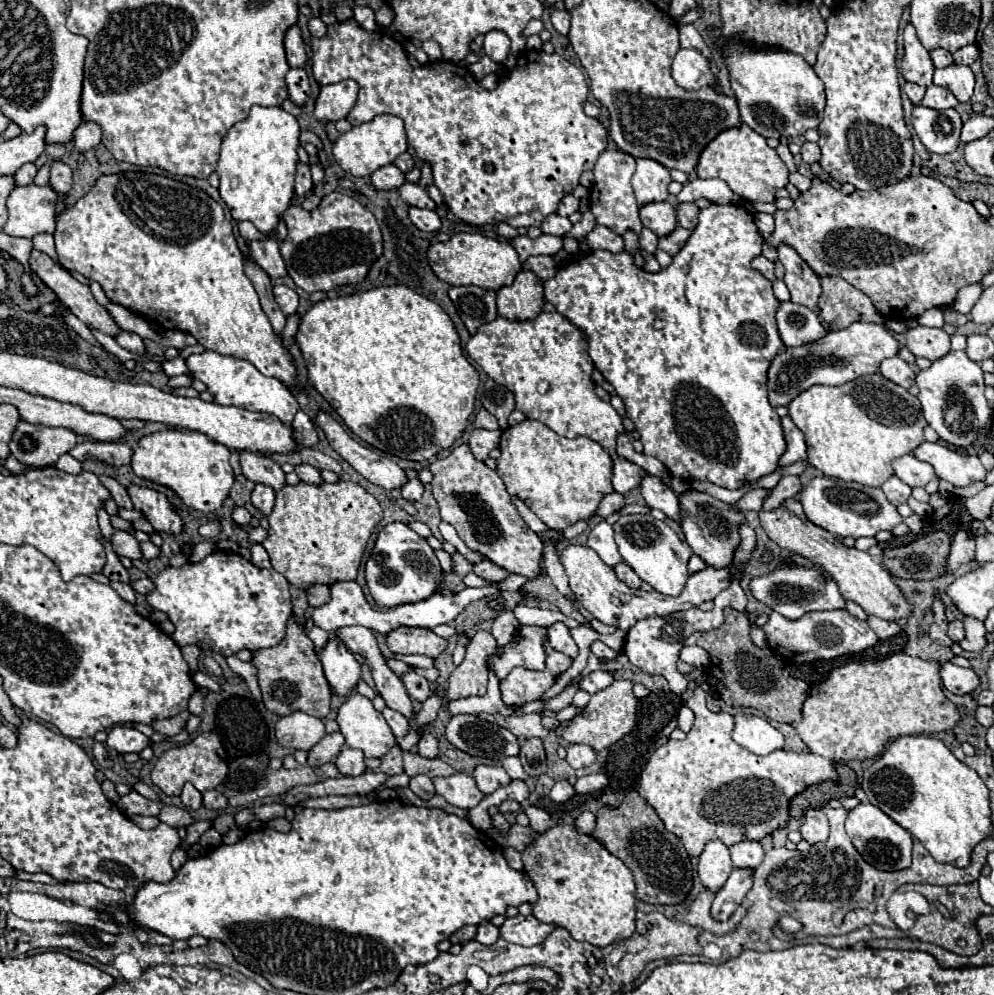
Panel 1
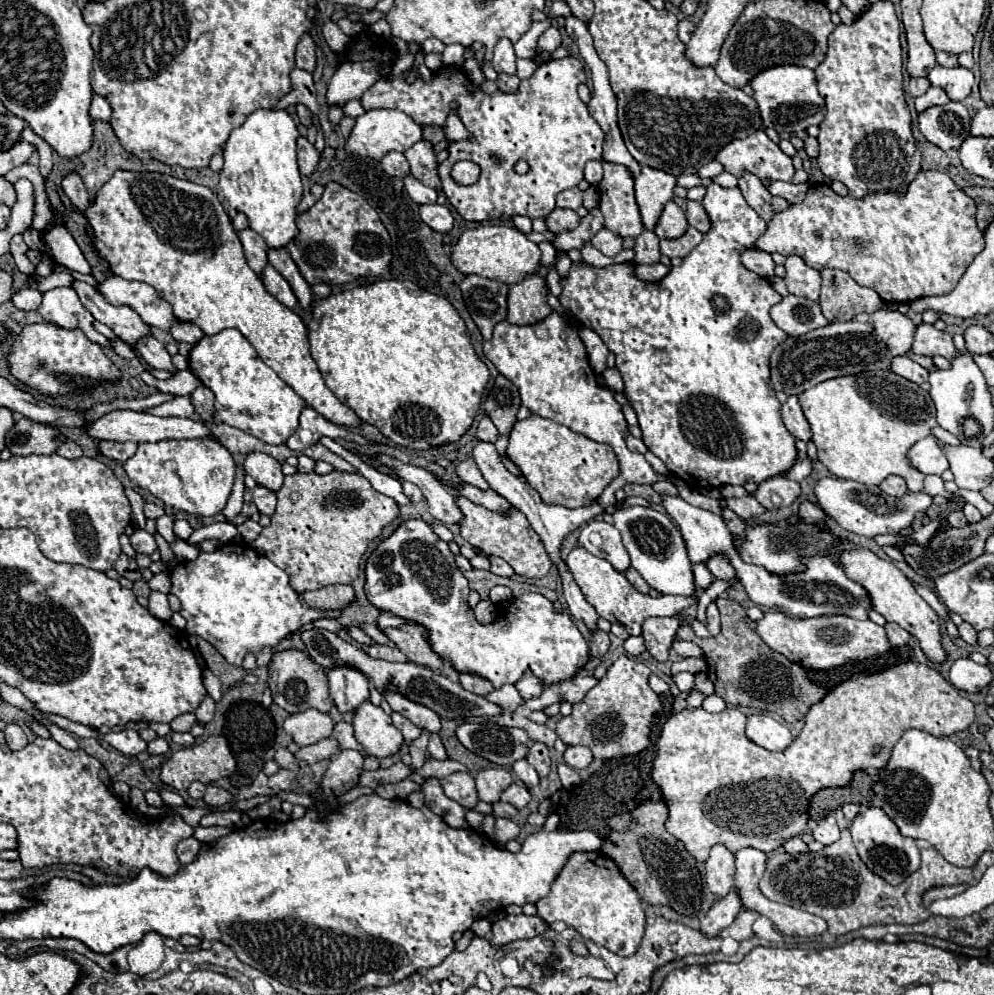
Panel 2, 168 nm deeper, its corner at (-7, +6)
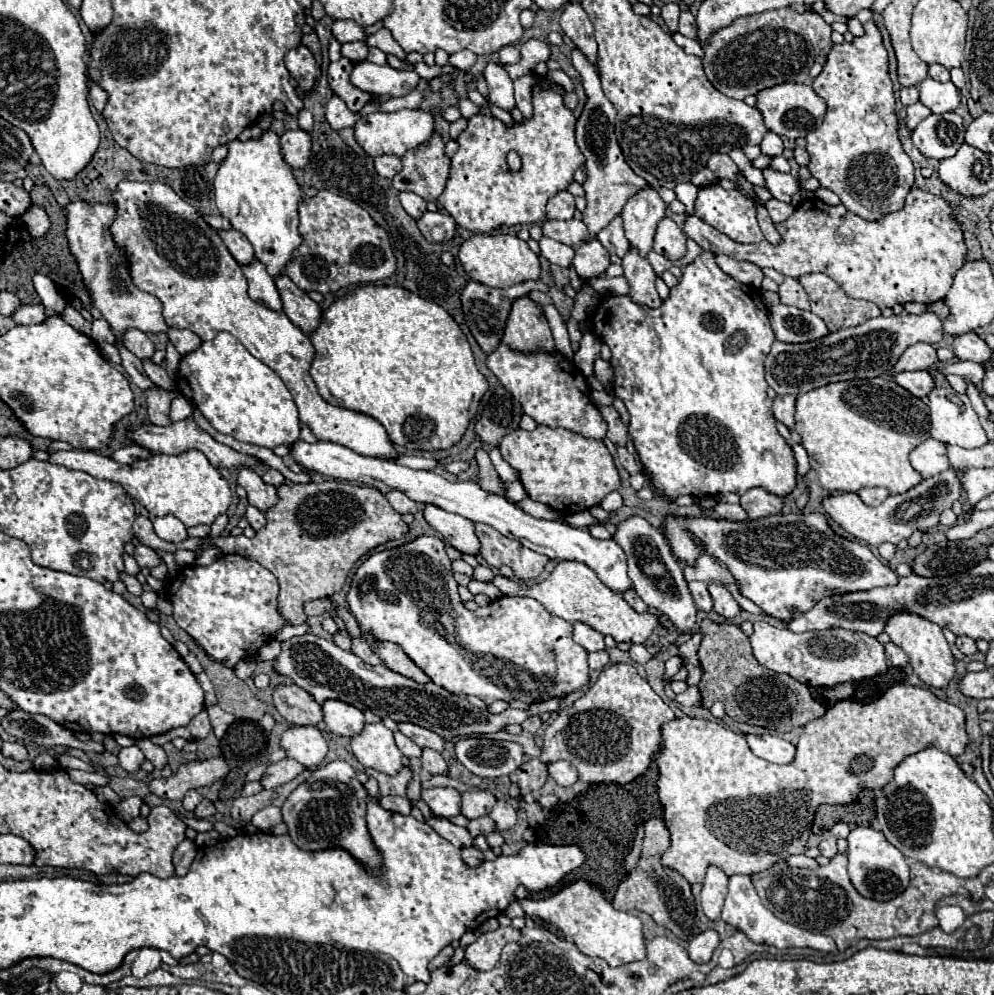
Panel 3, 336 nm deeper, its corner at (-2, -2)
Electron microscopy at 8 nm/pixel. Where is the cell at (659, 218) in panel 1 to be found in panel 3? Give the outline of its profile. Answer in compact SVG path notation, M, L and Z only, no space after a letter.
M664 217L658 223L656 237L654 237L654 251L668 259L680 259L686 253L686 235L668 217Z

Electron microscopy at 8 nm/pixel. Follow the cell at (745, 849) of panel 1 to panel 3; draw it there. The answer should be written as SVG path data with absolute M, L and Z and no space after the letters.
M732 875L730 877L730 885L728 885L728 895L726 895L726 903L722 909L722 919L732 925L734 929L746 933L754 943L766 943L766 945L776 945L778 949L786 949L786 947L810 947L810 949L818 949L818 951L834 951L836 943L832 937L826 937L822 933L810 933L802 927L790 925L782 919L778 919L774 913L770 913L770 909L766 909L760 903L760 897L756 895L754 883L750 875Z

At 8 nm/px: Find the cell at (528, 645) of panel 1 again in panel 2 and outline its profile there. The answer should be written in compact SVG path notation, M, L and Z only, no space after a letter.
M411 519L399 525L395 533L389 539L381 541L371 553L365 567L365 595L369 603L379 611L389 611L395 617L403 617L425 627L427 643L431 645L431 649L443 661L449 661L457 673L479 675L491 681L495 689L503 687L505 683L515 685L525 675L525 671L531 671L541 683L553 685L565 681L567 677L575 677L579 669L589 661L589 645L579 633L577 625L565 611L555 611L553 603L541 593L525 593L521 597L515 597L511 605L499 605L495 621L481 625L467 603L469 583L455 565L455 555L451 553L449 545L435 535L433 527L421 519Z

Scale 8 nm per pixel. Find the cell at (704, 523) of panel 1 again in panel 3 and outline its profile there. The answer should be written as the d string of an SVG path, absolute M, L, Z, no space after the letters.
M712 581L712 583L708 583L708 591L710 591L712 599L714 599L714 611L716 613L720 613L726 619L732 619L732 617L736 617L740 613L740 605L734 601L732 593L724 585Z

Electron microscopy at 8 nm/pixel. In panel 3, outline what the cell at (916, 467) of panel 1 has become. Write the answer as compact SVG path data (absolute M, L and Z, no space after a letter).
M926 439L910 453L910 465L926 477L934 477L950 467L950 461L946 457L946 445L936 439Z

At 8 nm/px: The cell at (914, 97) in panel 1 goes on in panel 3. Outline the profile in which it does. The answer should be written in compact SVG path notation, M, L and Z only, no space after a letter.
M902 87L902 91L900 91L900 101L902 101L904 107L916 103L916 101L918 101L918 87Z

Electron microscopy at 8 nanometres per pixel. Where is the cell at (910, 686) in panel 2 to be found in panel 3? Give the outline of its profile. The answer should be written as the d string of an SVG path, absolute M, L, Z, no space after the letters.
M896 683L892 685L880 699L868 703L868 705L862 705L858 701L850 701L850 699L844 699L844 701L838 701L834 707L830 707L822 717L814 719L812 723L808 723L800 735L800 741L796 745L796 755L794 755L794 761L788 763L788 765L772 765L760 757L756 757L744 735L738 735L730 729L724 729L720 723L716 721L708 721L708 719L696 719L696 717L676 717L668 723L662 725L662 741L660 741L660 749L658 753L654 753L654 761L658 765L658 771L660 771L660 777L658 777L658 797L664 805L664 821L666 821L666 827L670 831L670 837L672 837L672 845L670 849L664 853L662 857L662 863L676 869L678 873L682 873L690 883L702 883L704 879L704 873L706 873L706 867L708 865L716 865L720 867L726 875L736 875L736 873L742 873L742 875L754 875L754 873L760 873L760 871L766 871L768 867L772 867L774 863L778 863L780 859L788 859L790 855L794 853L804 853L806 849L806 841L808 841L808 835L810 835L810 827L812 827L812 821L814 821L814 813L818 809L818 805L822 803L830 803L830 805L836 805L836 803L852 803L856 799L856 795L866 787L866 789L882 789L886 783L892 781L892 769L896 767L896 763L900 763L906 755L910 753L916 753L920 749L926 749L926 747L938 747L940 751L956 757L964 751L968 743L968 735L966 735L966 715L960 707L936 697L928 687L914 687L910 683Z

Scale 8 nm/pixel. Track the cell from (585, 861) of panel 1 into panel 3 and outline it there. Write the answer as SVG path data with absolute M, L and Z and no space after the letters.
M572 881L564 885L558 893L546 899L524 899L520 901L524 913L534 919L542 919L554 927L558 927L568 941L578 945L584 955L600 957L610 967L620 967L632 961L642 961L646 957L642 921L630 913L614 909L614 905L602 897L602 891L588 881Z

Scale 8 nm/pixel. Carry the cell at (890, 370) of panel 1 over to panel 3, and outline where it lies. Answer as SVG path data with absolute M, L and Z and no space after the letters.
M902 371L892 373L892 381L896 381L900 387L910 391L916 397L926 397L930 389L934 387L934 379L926 371Z

